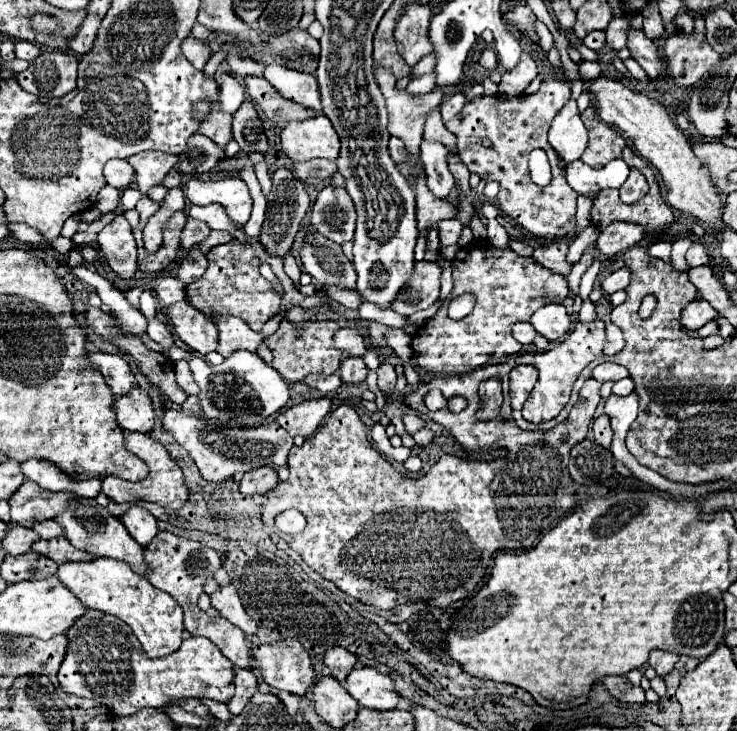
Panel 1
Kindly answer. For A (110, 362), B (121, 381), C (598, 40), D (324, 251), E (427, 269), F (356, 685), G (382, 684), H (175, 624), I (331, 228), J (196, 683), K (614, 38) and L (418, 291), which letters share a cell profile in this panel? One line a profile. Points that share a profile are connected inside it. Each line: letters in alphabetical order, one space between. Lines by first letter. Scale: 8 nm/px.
A B
C
D
E L
F G
H
I
J
K

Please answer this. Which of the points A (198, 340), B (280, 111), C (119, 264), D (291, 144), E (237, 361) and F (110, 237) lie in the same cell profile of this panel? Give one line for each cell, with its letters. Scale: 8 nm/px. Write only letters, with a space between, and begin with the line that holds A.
A
B
C F
D
E

